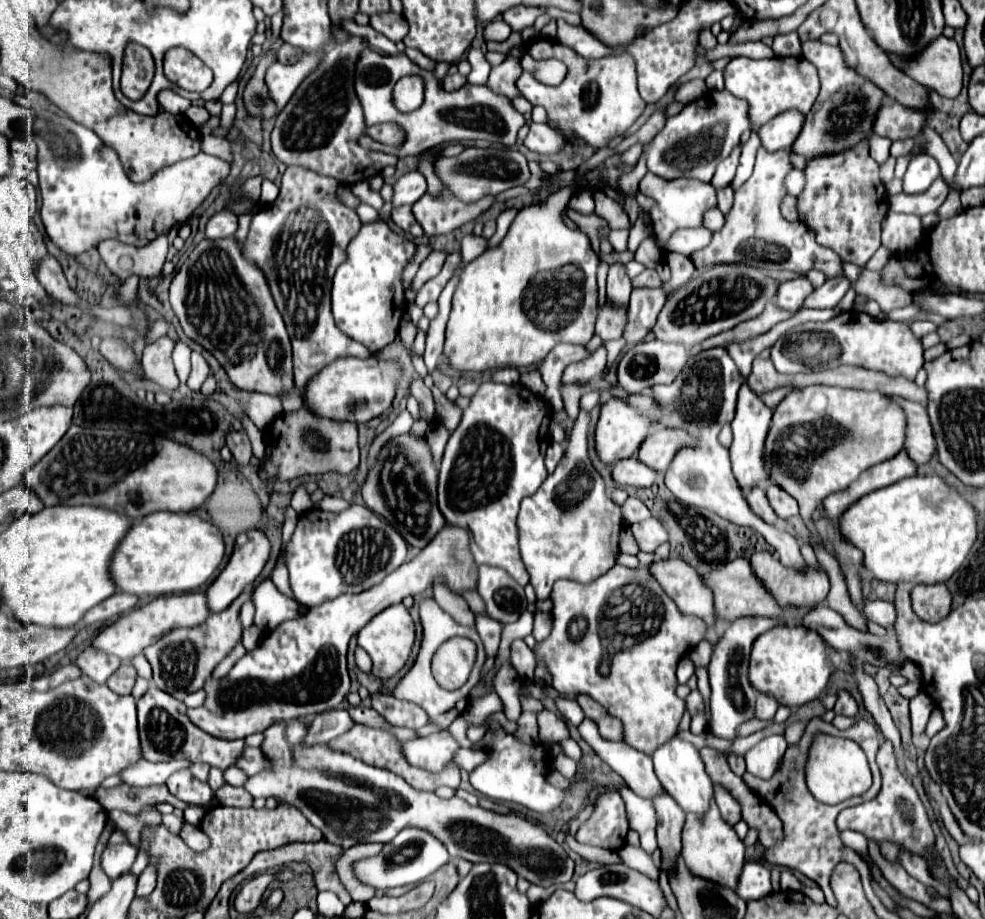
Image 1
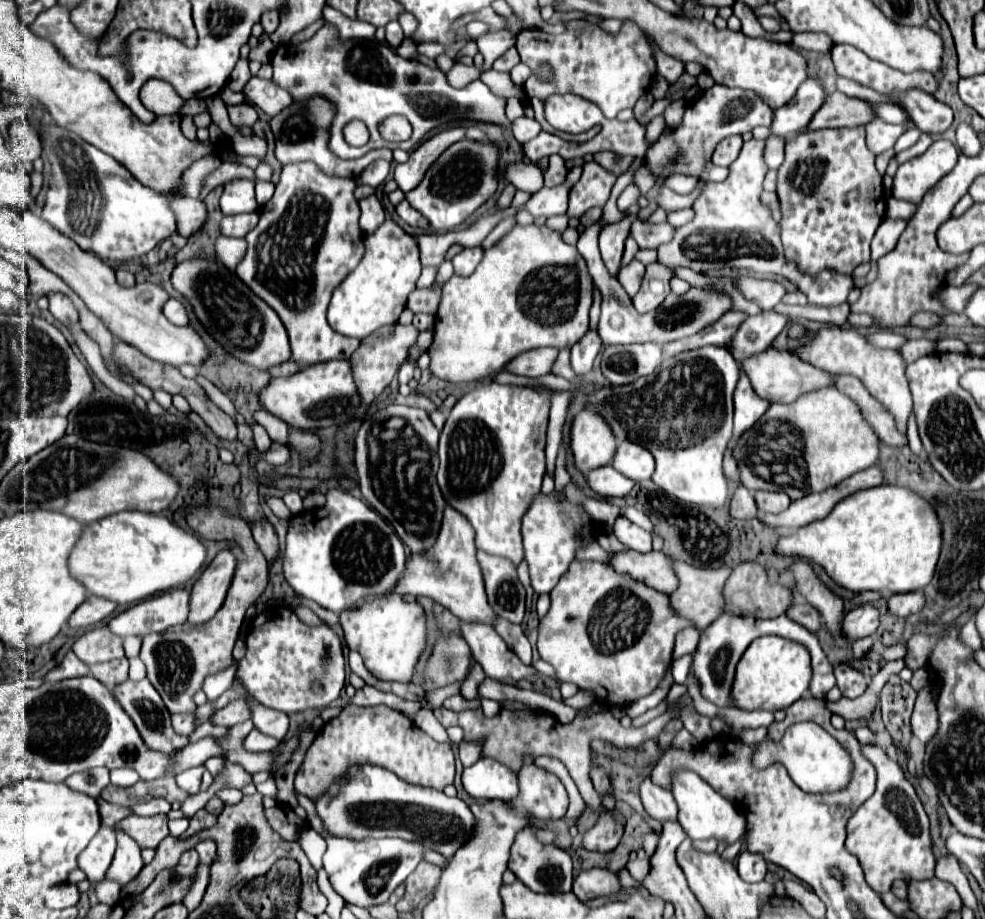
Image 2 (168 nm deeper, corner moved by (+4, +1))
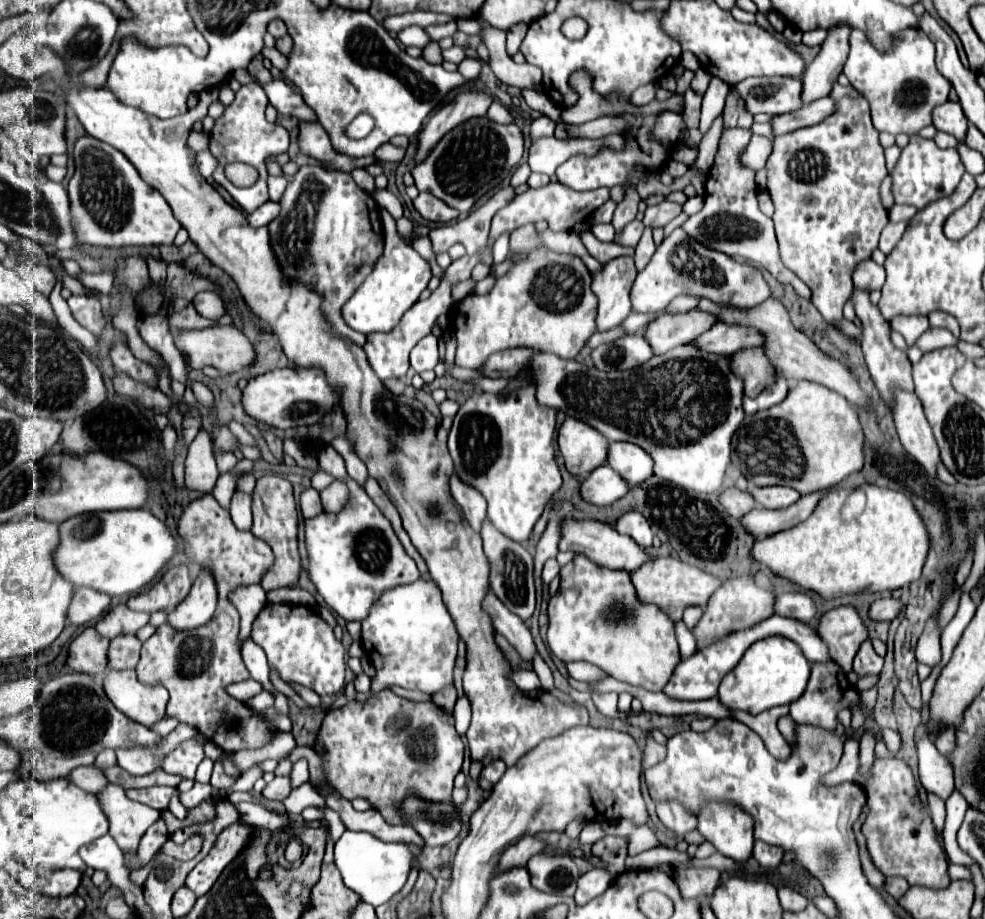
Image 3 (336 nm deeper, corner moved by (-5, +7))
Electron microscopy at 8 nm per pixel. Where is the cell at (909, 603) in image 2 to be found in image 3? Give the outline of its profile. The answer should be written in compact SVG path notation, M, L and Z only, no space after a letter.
M884 598L884 600L876 600L870 604L868 616L874 622L892 622L898 616L900 608L902 608L902 600Z

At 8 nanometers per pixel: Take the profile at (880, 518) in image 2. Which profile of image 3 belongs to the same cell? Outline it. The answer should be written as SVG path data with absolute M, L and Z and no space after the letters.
M862 484L860 488L866 492L866 508L862 514L856 518L844 518L842 506L850 494L850 488L828 488L826 496L822 496L818 508L814 508L808 520L800 522L796 528L756 540L752 548L752 560L768 566L774 574L798 584L800 588L820 594L824 600L834 600L838 596L858 592L892 592L918 580L928 554L928 532L910 498L900 492L870 484Z

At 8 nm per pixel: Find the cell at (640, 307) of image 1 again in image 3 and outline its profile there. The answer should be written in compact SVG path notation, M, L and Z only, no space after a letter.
M676 228L656 248L648 266L642 272L638 272L630 292L632 310L662 312L680 294L708 298L714 304L730 304L734 308L752 308L770 298L770 286L766 284L764 276L752 266L734 262L730 256L722 252L698 246L696 240L690 240L682 234L682 228Z

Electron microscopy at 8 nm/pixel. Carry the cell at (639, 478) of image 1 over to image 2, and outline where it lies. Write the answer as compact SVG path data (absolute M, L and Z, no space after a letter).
M601 466L597 470L591 470L587 474L587 482L591 490L601 496L627 496L635 486L631 478L625 478L625 474L619 474L617 470L613 470L613 466Z

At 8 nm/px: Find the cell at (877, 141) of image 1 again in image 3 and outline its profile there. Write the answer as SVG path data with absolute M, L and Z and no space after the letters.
M908 28L902 32L902 40L890 48L890 52L878 52L864 32L852 30L850 56L844 66L844 74L850 84L870 102L872 122L878 132L890 134L918 134L924 126L932 124L932 110L948 100L952 88L936 64L934 44L920 28Z

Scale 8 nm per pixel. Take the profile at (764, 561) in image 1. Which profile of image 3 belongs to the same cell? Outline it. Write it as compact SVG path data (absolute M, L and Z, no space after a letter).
M740 576L740 578L726 580L718 588L718 592L714 592L714 596L710 596L710 600L702 612L702 618L692 628L692 634L696 638L696 652L706 648L706 644L714 644L714 640L718 640L718 636L724 636L730 630L732 632L742 630L742 628L748 628L748 626L754 626L754 624L766 620L768 616L774 614L772 604L774 604L774 592L768 588L756 586L752 576Z

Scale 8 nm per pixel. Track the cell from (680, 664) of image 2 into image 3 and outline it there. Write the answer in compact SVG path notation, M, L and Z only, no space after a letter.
M678 620L674 624L676 624L676 640L680 644L680 656L682 656L682 660L686 660L686 658L690 658L694 654L696 640L694 640L692 632L686 628L686 624L682 620Z

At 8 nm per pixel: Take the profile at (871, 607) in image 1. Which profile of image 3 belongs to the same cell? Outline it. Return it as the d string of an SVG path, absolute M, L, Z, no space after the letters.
M852 606L832 608L818 620L818 634L828 646L828 652L834 662L842 666L844 672L852 670L852 660L860 644L868 638L864 620Z

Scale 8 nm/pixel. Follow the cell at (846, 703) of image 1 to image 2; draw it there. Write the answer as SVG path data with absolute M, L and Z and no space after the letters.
M843 664L835 666L835 678L837 678L837 688L841 690L841 694L845 698L857 698L867 688L863 674L859 674L857 670L843 666Z

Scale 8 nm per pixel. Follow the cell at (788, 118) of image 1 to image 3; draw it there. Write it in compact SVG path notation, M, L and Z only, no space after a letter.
M842 24L842 28L830 28L826 40L820 44L820 52L814 62L804 72L804 102L812 102L828 96L832 84L838 80L838 74L844 68L848 56L848 36L850 28Z

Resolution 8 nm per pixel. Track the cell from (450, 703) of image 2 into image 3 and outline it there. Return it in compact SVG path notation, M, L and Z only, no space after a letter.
M420 578L412 584L386 590L372 606L370 616L362 620L362 646L376 664L376 676L368 692L356 692L358 702L394 684L428 694L442 690L452 682L458 632L442 602L440 588L432 580Z

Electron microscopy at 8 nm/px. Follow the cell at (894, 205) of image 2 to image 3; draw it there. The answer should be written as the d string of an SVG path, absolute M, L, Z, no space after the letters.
M896 204L892 210L890 210L890 220L892 222L900 222L900 220L910 220L914 214L916 214L918 210L914 208L914 206L900 206L900 204Z

